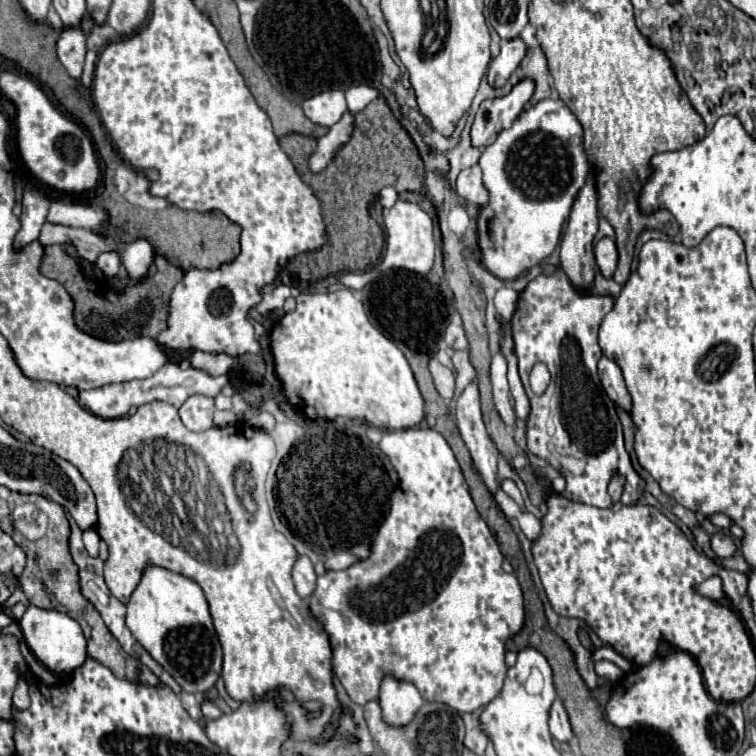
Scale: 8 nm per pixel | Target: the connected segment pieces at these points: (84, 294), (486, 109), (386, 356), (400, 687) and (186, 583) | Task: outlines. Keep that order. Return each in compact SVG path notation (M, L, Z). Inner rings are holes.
M51 245L51 247L45 247L41 273L65 285L75 305L73 309L75 325L83 333L97 337L101 341L123 341L123 339L133 339L133 337L157 337L159 331L163 331L165 319L167 319L169 295L171 295L171 289L183 277L183 271L167 263L159 255L155 257L155 267L157 267L157 273L153 273L151 277L147 275L133 287L127 287L123 293L113 293L113 289L99 285L95 281L89 281L81 273L79 263L73 257L69 257L59 245Z
M523 79L511 89L509 95L483 101L471 127L471 145L487 147L503 129L509 129L515 117L525 109L525 103L531 99L533 87L535 85L529 79Z
M349 289L299 295L297 309L287 313L271 331L271 353L287 401L303 415L311 417L313 413L313 419L365 415L369 425L381 429L409 429L423 419L423 397L405 355L371 323L361 299Z
M385 675L379 689L379 703L383 705L383 719L389 725L407 725L411 717L423 705L423 697L409 681L399 681L393 675Z
M147 567L127 603L127 627L143 649L175 677L183 691L205 693L219 679L221 645L215 637L205 595L195 581L167 569Z

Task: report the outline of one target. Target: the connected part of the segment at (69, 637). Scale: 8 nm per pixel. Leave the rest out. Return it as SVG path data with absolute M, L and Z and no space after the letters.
M29 605L23 619L19 621L19 625L21 625L21 631L25 635L29 649L49 671L71 673L79 665L83 665L83 661L87 659L87 641L83 637L83 631L79 629L79 623L75 619L67 617L65 613L47 611L47 609Z

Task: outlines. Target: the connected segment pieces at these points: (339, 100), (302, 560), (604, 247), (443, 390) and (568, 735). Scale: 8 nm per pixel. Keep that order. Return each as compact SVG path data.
M343 91L319 93L303 103L303 111L313 123L321 127L333 127L347 111L345 93Z
M299 555L299 559L295 561L295 567L293 567L293 583L295 583L295 591L303 597L303 599L309 599L311 593L315 591L315 571L313 571L313 563L309 557L305 555Z
M599 239L595 245L595 261L605 279L611 279L617 269L617 247L613 239Z
M431 357L431 361L429 361L429 371L433 375L433 381L435 381L435 387L437 387L439 395L449 401L453 397L453 391L455 391L453 371L449 367L441 365L435 357Z
M557 699L551 707L551 715L549 715L549 729L551 729L551 735L561 741L561 743L567 743L573 739L573 731L571 731L571 725L569 725L569 717L567 717L567 711L563 707L563 703Z

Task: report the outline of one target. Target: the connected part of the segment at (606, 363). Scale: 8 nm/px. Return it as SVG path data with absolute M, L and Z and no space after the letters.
M605 355L599 359L599 379L601 385L605 389L605 393L609 395L609 399L617 405L621 405L625 411L631 409L631 397L627 393L625 381L623 381L623 373L619 369L619 365L611 359L607 359Z

